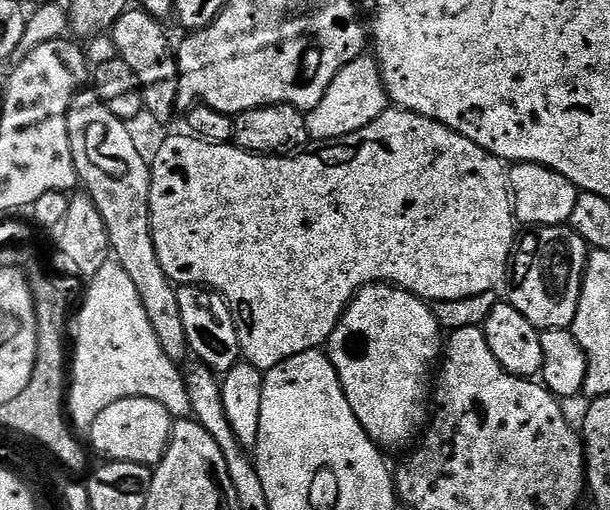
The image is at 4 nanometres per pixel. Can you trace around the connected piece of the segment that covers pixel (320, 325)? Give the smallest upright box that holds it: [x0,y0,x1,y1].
[149,109,515,373]

